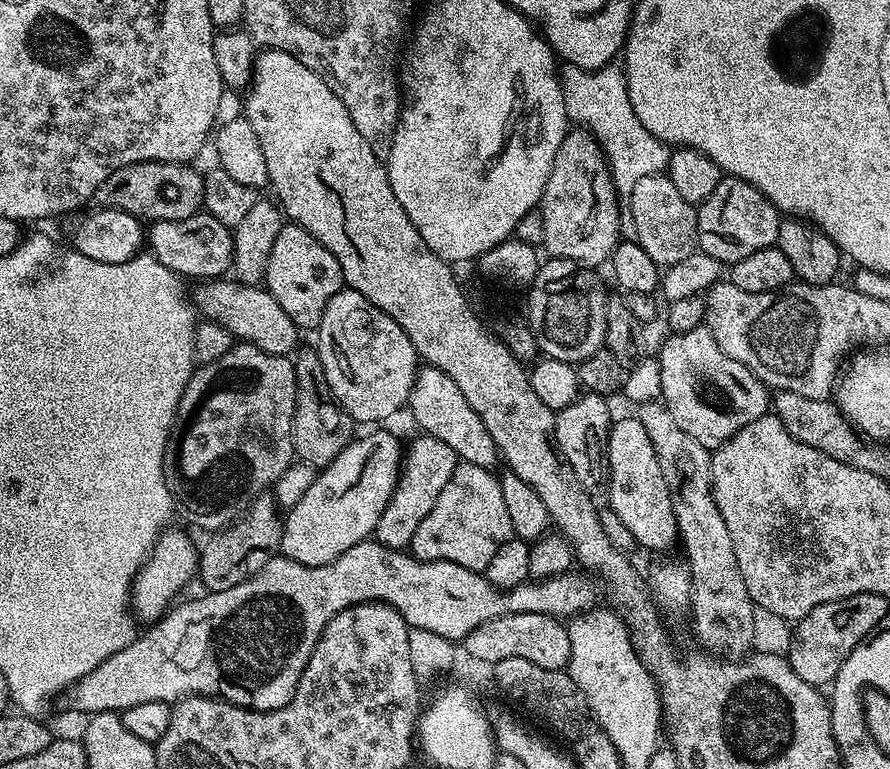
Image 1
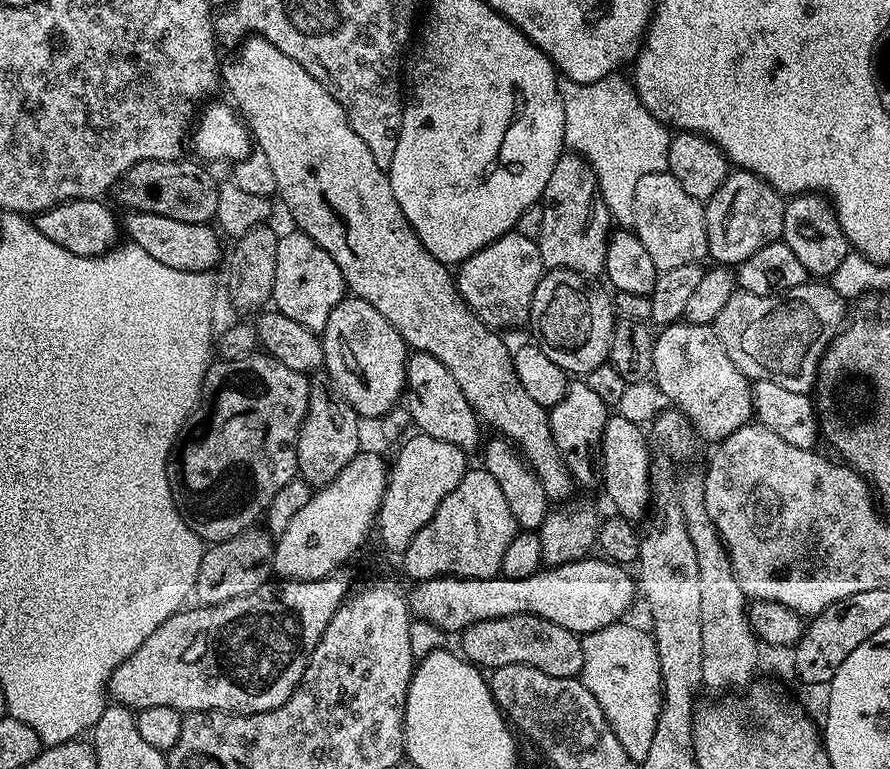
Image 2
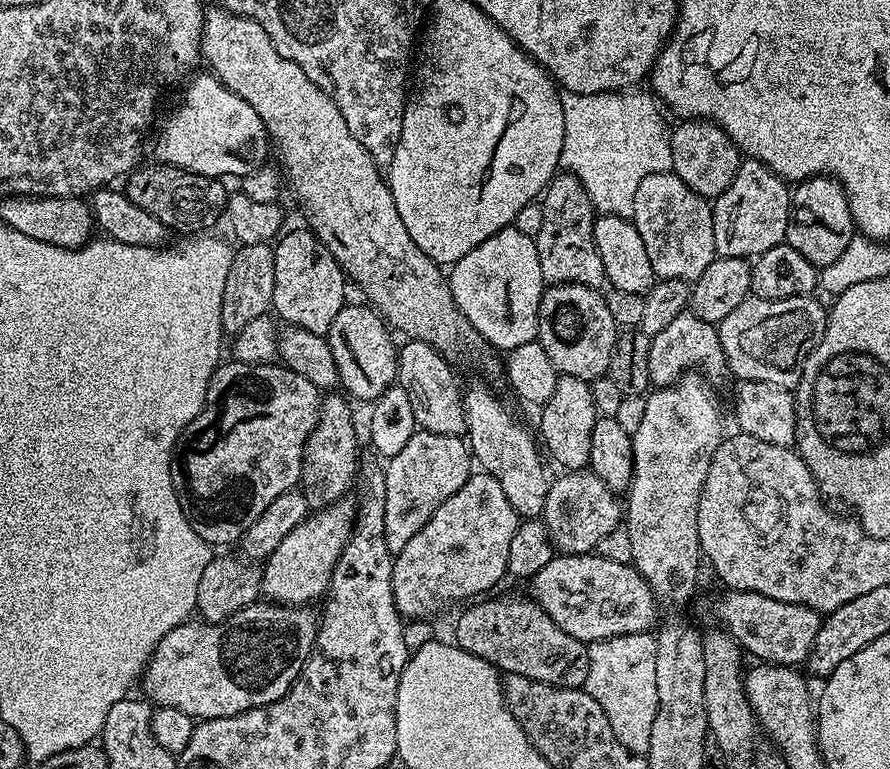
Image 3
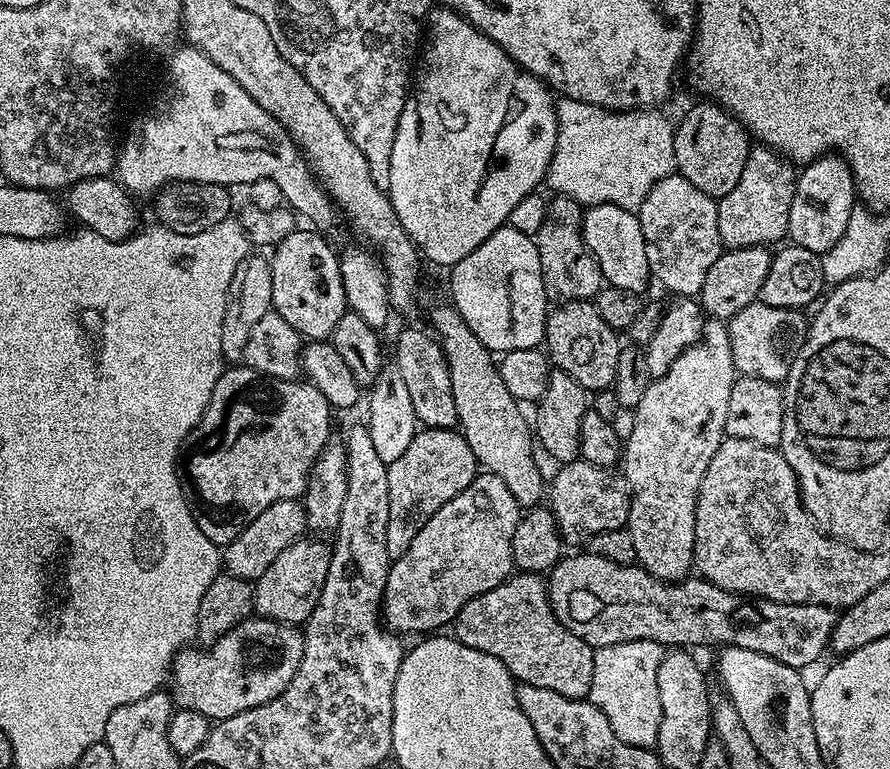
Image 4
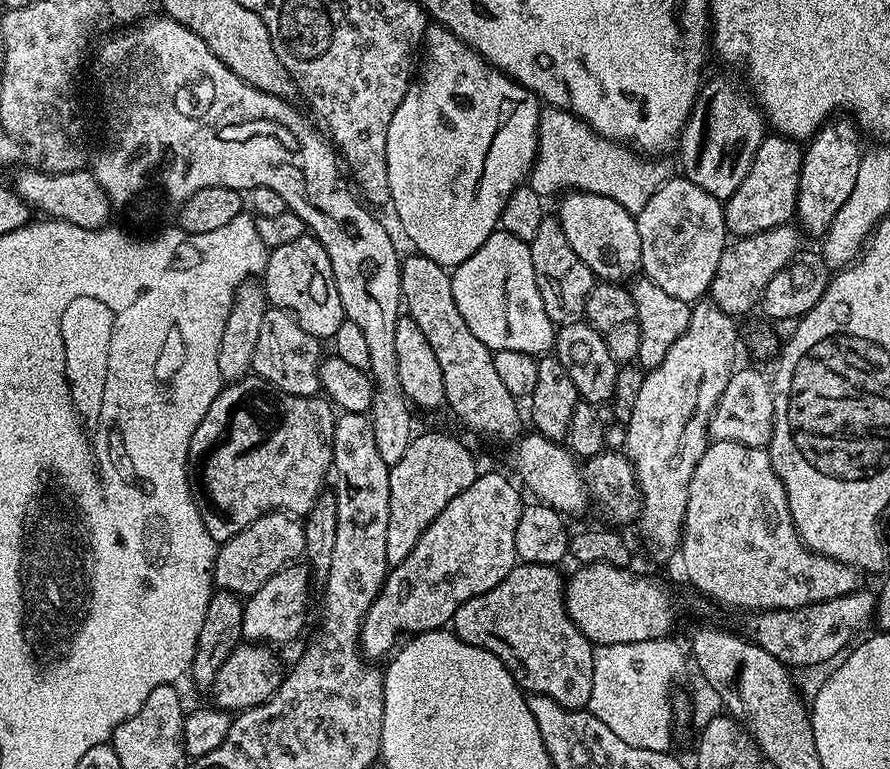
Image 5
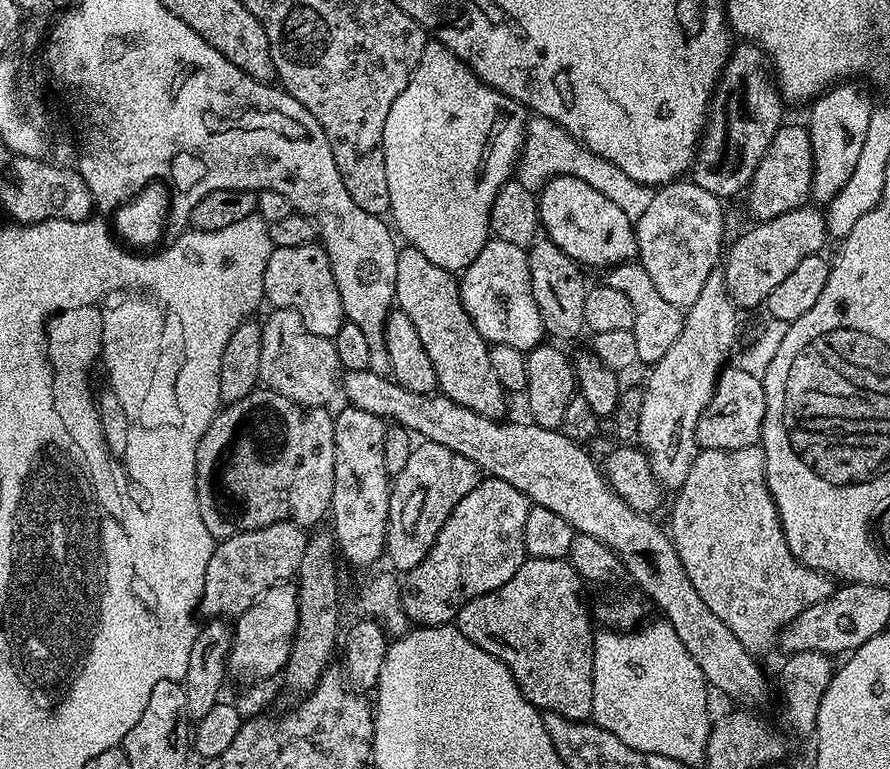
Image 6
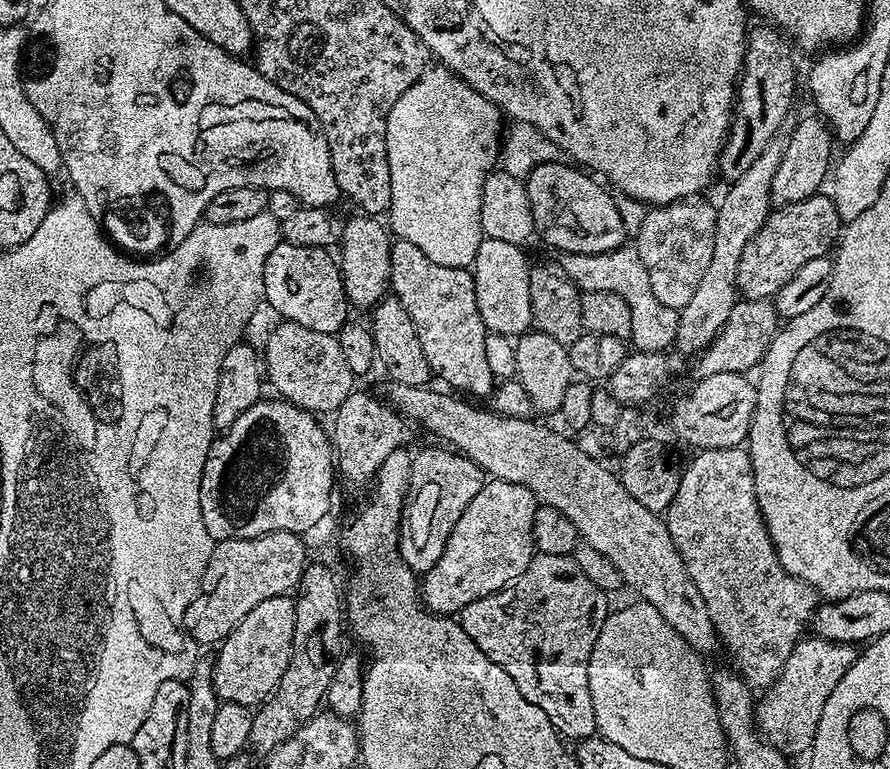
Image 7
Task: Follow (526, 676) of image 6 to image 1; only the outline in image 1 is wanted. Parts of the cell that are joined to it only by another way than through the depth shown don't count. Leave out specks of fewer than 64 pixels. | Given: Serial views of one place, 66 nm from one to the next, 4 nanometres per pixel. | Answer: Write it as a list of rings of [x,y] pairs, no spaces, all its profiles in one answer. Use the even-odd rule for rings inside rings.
[[[506,614],[482,622],[482,626],[470,630],[462,641],[464,652],[472,660],[491,666],[502,662],[502,658],[527,658],[542,670],[567,669],[570,662],[570,634],[557,617],[546,614]]]

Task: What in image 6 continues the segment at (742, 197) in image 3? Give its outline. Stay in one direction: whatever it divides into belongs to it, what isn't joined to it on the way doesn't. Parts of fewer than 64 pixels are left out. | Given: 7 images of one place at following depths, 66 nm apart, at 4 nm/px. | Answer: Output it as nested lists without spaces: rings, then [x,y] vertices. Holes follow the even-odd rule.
[[[781,123],[770,146],[766,146],[766,154],[762,154],[762,162],[758,162],[758,170],[754,170],[752,183],[746,189],[748,212],[757,221],[803,208],[812,195],[812,146],[808,129],[803,123],[788,123]]]

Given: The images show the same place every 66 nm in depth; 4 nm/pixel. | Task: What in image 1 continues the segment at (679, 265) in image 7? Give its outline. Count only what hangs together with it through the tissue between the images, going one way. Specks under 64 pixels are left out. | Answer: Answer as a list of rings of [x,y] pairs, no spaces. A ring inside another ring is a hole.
[[[665,173],[646,175],[639,179],[628,197],[628,203],[636,232],[635,239],[656,264],[668,267],[697,249],[697,207],[682,198]]]

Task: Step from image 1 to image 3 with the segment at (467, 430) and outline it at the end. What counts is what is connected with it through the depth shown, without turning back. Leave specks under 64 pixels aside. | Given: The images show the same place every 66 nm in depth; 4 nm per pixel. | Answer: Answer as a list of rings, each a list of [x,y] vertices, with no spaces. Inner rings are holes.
[[[405,339],[396,354],[398,384],[405,388],[414,410],[417,429],[434,434],[463,437],[466,432],[462,384],[452,373],[453,365],[436,349],[421,340]]]

